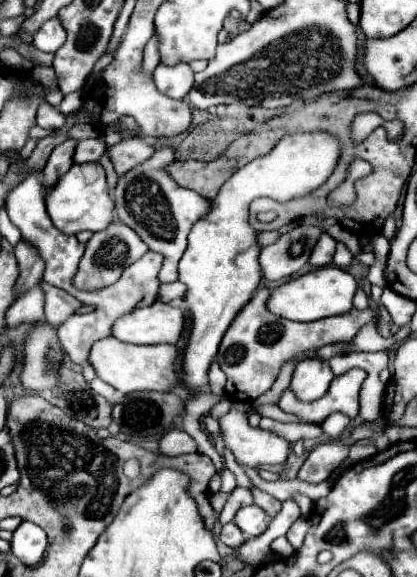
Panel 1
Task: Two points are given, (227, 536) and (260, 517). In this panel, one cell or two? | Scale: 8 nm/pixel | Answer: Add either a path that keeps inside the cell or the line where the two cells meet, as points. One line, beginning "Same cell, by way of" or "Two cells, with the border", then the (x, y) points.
Two cells, with the border (233, 521), (235, 522), (235, 524), (237, 524), (239, 530), (243, 532), (244, 537), (246, 537)

